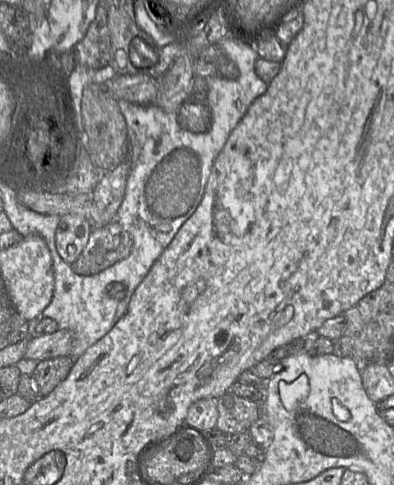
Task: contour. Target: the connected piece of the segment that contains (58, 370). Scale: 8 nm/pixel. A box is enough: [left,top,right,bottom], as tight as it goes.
[32,356,74,397]

